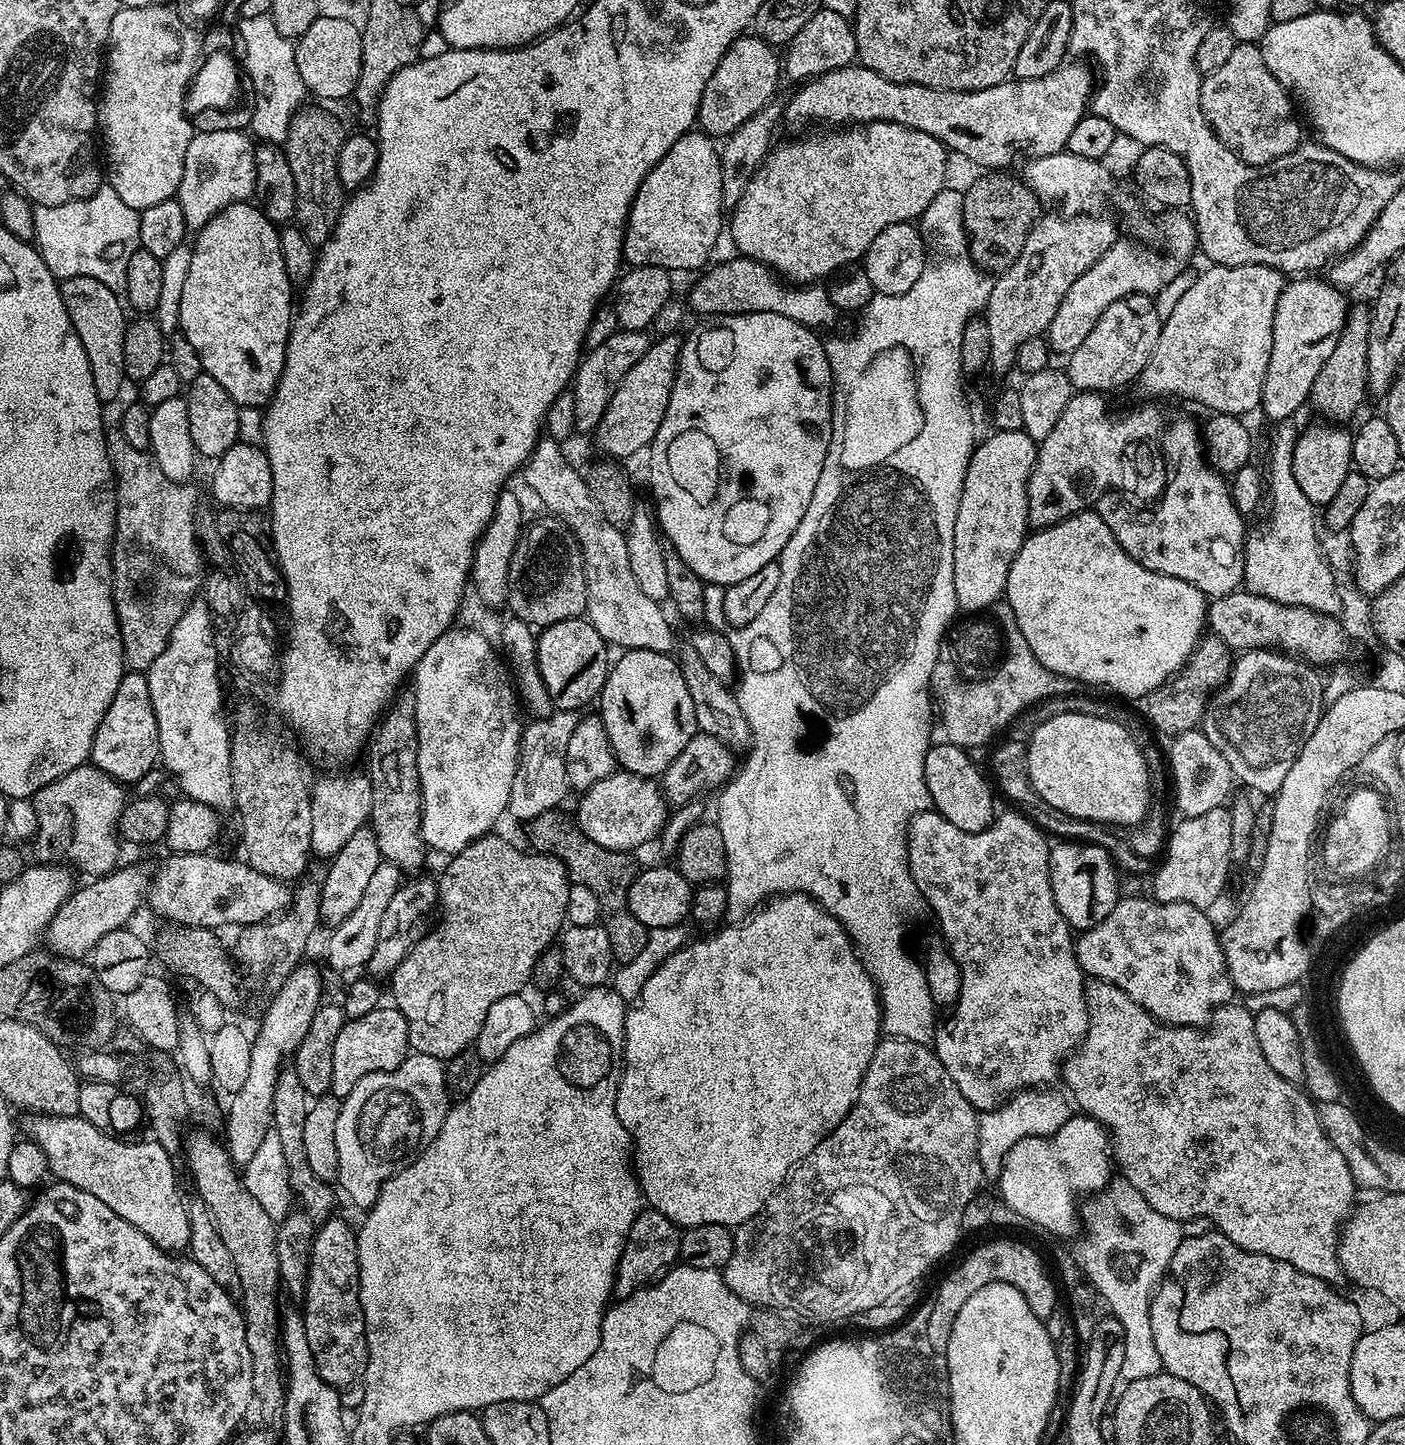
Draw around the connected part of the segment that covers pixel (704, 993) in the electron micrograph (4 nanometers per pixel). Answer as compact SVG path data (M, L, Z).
M786 892L773 896L763 906L757 908L744 923L728 924L705 936L708 936L705 940L693 939L685 944L683 948L679 948L674 954L670 954L670 958L666 958L666 962L662 962L658 966L658 970L654 970L654 974L650 974L650 979L646 982L646 986L642 986L642 994L638 994L638 998L631 1001L624 1018L624 1073L618 1086L616 1109L618 1110L618 1118L622 1122L622 1126L626 1126L626 1130L632 1136L634 1171L636 1179L640 1181L640 1190L647 1207L654 1211L660 1211L670 1222L679 1225L681 1229L706 1226L707 1224L735 1229L737 1226L746 1223L750 1218L754 1218L754 1214L761 1212L766 1206L766 1202L788 1179L788 1173L812 1153L814 1146L818 1146L818 1142L825 1140L840 1125L842 1118L846 1118L846 1114L850 1114L850 1110L858 1098L858 1090L860 1089L862 1078L866 1074L866 1066L870 1066L870 1058L874 1058L874 1050L882 1039L880 998L873 973L869 971L866 965L860 961L859 956L856 955L856 946L848 937L848 933L844 931L844 926L839 924L827 910L820 907L812 897L805 896L802 892Z

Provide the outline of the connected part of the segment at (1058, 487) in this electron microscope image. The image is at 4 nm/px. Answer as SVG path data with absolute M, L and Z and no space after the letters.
M1077 391L1066 402L1066 410L1058 418L1058 423L1046 438L1039 441L1036 449L1036 462L1028 483L1028 522L1033 529L1049 528L1079 512L1091 509L1112 488L1121 483L1124 472L1124 456L1128 452L1130 442L1139 442L1142 438L1150 438L1150 434L1158 434L1165 427L1166 419L1155 408L1155 403L1144 402L1141 408L1132 408L1119 416L1108 409L1108 404L1099 392Z

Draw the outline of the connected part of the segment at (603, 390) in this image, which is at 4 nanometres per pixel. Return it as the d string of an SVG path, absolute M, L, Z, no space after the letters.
M618 330L613 336L606 338L606 342L602 342L596 348L588 348L583 353L580 363L576 365L576 375L570 385L570 391L574 394L574 422L577 433L595 433L602 414L606 414L610 398L614 398L614 390L618 390L622 378L626 378L630 366L634 366L634 362L638 362L638 358L646 354L650 343L648 335L647 331Z

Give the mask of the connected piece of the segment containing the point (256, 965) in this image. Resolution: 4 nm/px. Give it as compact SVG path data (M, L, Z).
M301 883L292 893L292 902L278 916L271 920L263 920L260 924L245 924L239 929L240 937L236 940L234 947L234 959L242 973L243 979L253 988L254 991L264 991L265 994L271 994L282 990L282 982L290 978L290 974L305 959L304 951L308 948L308 943L312 940L312 935L316 932L316 927L321 927L320 919L320 884Z

